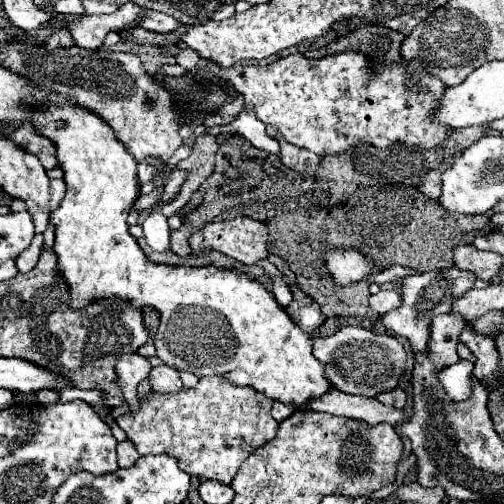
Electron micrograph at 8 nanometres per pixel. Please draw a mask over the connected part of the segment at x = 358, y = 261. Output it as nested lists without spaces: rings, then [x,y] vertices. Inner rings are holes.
[[[327,251],[323,257],[337,285],[351,285],[371,271],[371,261],[357,251]]]

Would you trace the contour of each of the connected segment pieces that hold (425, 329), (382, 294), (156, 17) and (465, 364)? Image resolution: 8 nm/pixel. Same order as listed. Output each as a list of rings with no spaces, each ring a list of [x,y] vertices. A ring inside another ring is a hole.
[[[449,267],[449,269],[441,269],[441,271],[427,271],[421,275],[401,279],[399,283],[401,283],[403,301],[397,309],[385,313],[381,317],[381,323],[385,325],[385,329],[391,335],[403,337],[409,343],[409,349],[413,351],[415,357],[423,355],[423,353],[427,353],[425,343],[429,343],[429,319],[439,313],[449,313],[453,299],[457,299],[465,291],[469,291],[473,287],[473,279],[475,279],[473,273],[459,271],[457,267]]]
[[[393,287],[381,289],[379,293],[371,295],[371,299],[369,299],[369,307],[373,311],[377,311],[379,315],[383,315],[385,311],[389,311],[389,309],[393,309],[397,305],[399,305],[399,291],[393,289]]]
[[[145,11],[145,19],[141,21],[141,27],[145,27],[147,31],[155,31],[155,33],[171,33],[187,25],[177,23],[177,19],[173,19],[171,15],[157,13],[157,11]]]
[[[459,359],[457,363],[437,371],[437,379],[441,379],[441,385],[451,401],[461,403],[469,399],[473,391],[473,367],[473,361]]]

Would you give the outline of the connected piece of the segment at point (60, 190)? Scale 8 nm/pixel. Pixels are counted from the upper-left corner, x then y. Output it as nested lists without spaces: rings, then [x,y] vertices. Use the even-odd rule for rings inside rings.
[[[51,179],[51,201],[49,201],[49,211],[57,211],[61,205],[61,197],[65,195],[65,183],[63,179]]]

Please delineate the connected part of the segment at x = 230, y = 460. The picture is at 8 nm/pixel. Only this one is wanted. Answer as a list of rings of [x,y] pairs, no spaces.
[[[213,375],[213,377],[201,377],[195,387],[183,389],[175,395],[149,393],[147,401],[141,401],[141,409],[137,413],[119,417],[117,423],[127,433],[127,439],[135,443],[141,455],[167,453],[167,455],[173,455],[179,463],[179,469],[183,469],[189,475],[197,475],[201,479],[217,479],[221,483],[231,483],[231,479],[237,473],[237,467],[247,459],[247,455],[275,437],[279,423],[271,417],[273,403],[275,401],[255,391],[253,387],[237,387],[221,375]]]

